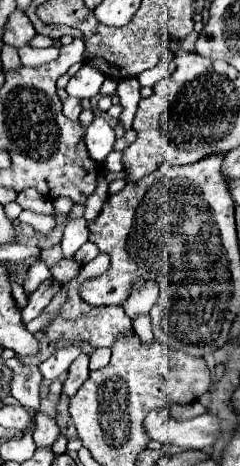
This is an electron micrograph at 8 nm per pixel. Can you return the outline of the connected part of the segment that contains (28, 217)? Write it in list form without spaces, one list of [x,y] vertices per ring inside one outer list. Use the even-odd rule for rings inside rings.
[[[23,211],[19,215],[19,221],[31,225],[39,233],[49,233],[55,227],[55,219],[51,215],[41,215],[41,213],[33,213],[33,211]]]

